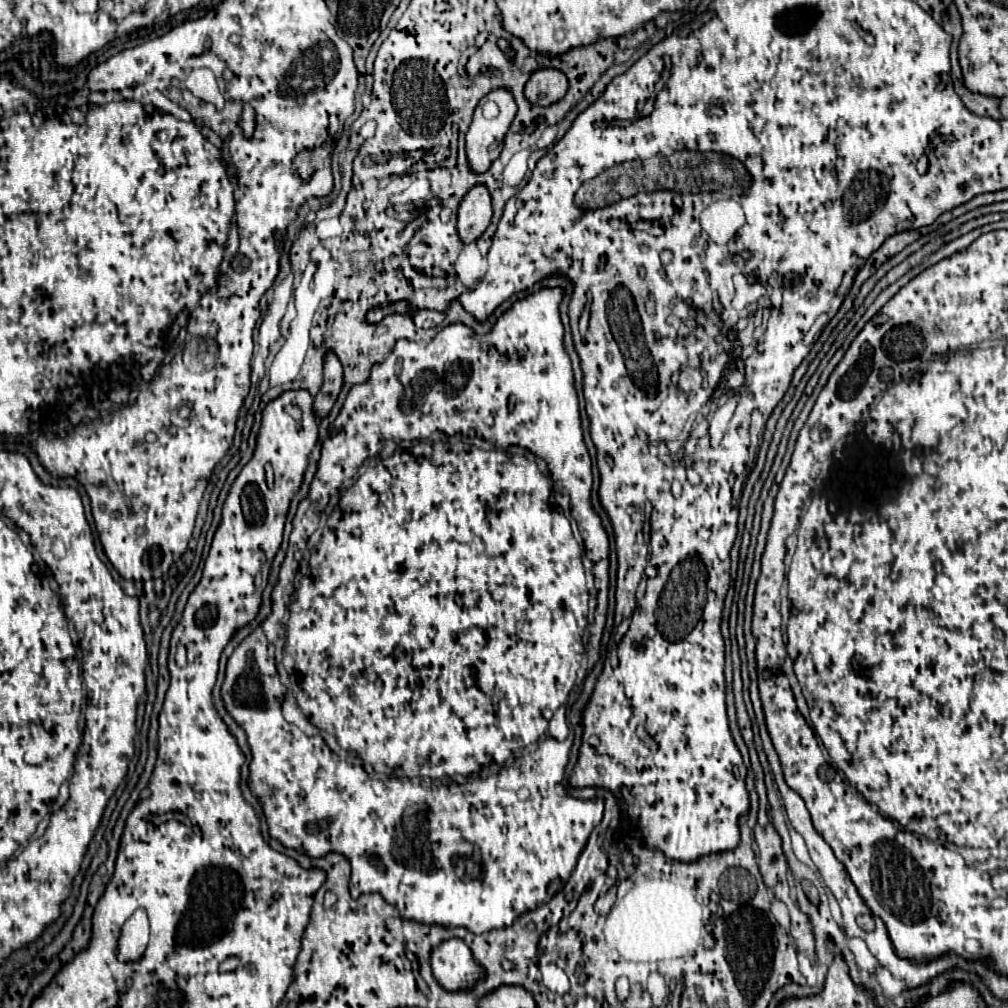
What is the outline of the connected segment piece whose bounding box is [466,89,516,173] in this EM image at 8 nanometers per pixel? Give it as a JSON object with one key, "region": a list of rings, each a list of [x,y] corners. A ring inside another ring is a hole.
{"region":[[[496,89],[496,91],[492,91],[492,93],[488,93],[488,95],[480,101],[480,105],[478,105],[476,111],[474,111],[472,125],[470,125],[468,133],[466,133],[466,155],[468,155],[470,169],[472,169],[474,173],[484,173],[484,171],[488,171],[490,165],[492,165],[492,161],[498,159],[498,155],[500,155],[500,151],[502,151],[504,135],[506,135],[508,125],[512,123],[514,115],[516,115],[516,103],[512,101],[512,95],[510,95],[506,89]],[[486,101],[494,101],[494,103],[498,105],[498,109],[500,109],[498,117],[486,119],[486,117],[482,115],[482,103],[486,103]]]}

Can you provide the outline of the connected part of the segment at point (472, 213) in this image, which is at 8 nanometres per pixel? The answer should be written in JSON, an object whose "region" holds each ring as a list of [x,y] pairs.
{"region":[[[476,185],[462,199],[458,209],[458,237],[462,243],[474,243],[488,229],[492,219],[492,203],[488,189],[484,185]]]}

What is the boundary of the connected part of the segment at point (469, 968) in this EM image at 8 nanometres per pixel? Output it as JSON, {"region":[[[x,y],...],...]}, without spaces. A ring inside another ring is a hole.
{"region":[[[458,937],[446,939],[438,947],[434,947],[430,963],[434,977],[440,985],[444,985],[446,991],[472,987],[474,981],[482,977],[480,965],[472,959],[472,951]]]}

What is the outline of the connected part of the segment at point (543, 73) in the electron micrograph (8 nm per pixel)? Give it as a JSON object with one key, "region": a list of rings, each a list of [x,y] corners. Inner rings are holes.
{"region":[[[538,69],[530,75],[524,95],[532,105],[548,107],[566,95],[568,79],[558,69]]]}

